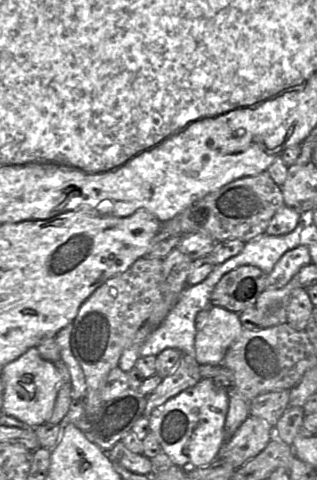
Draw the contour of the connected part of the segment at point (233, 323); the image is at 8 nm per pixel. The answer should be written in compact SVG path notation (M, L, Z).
M209 306L208 317L195 336L195 359L199 365L220 365L228 349L241 334L243 327L239 316L218 306Z

